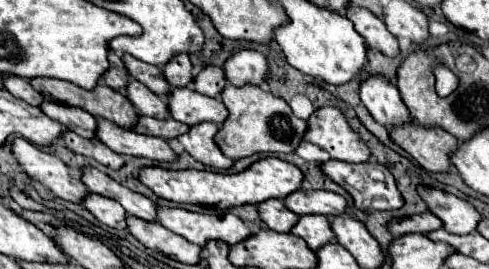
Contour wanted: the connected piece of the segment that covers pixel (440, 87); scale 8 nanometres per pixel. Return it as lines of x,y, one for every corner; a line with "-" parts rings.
437,64
437,66
433,66
433,72
435,72
435,86
437,86
437,94
441,96
441,98
445,98
445,96
449,96
449,94
453,94
455,90
457,90
457,86
459,86
459,78
445,66
445,64

